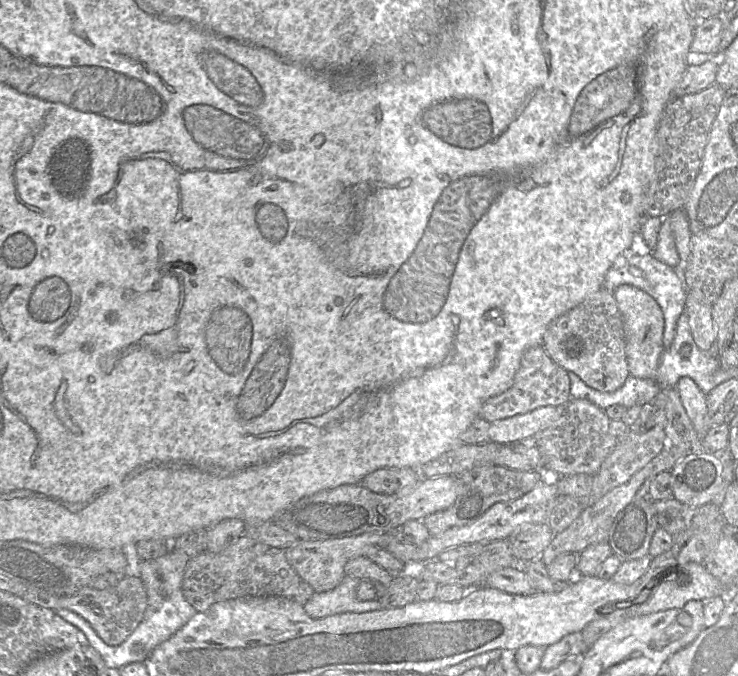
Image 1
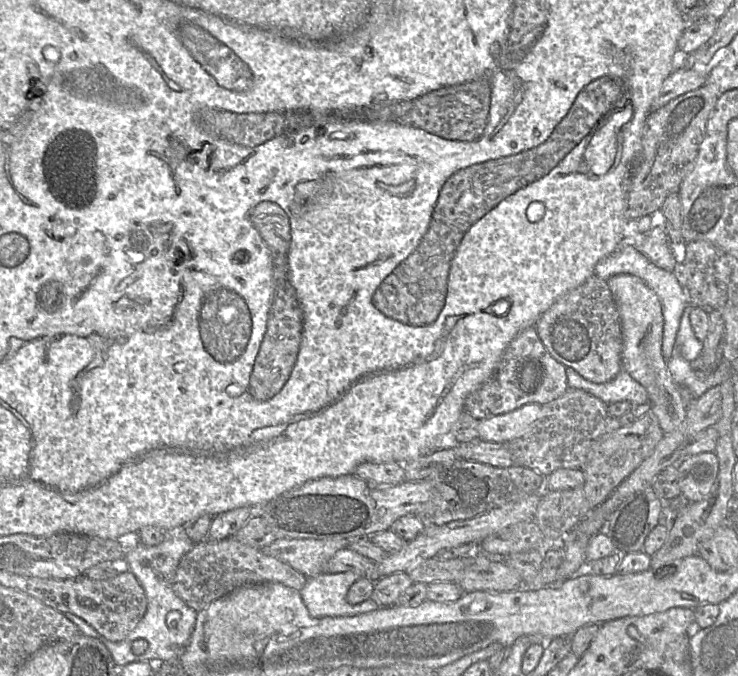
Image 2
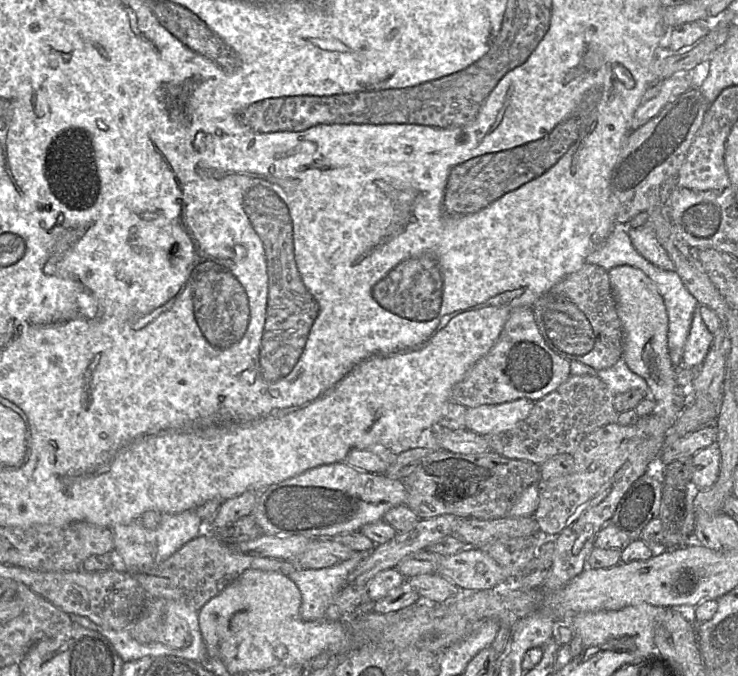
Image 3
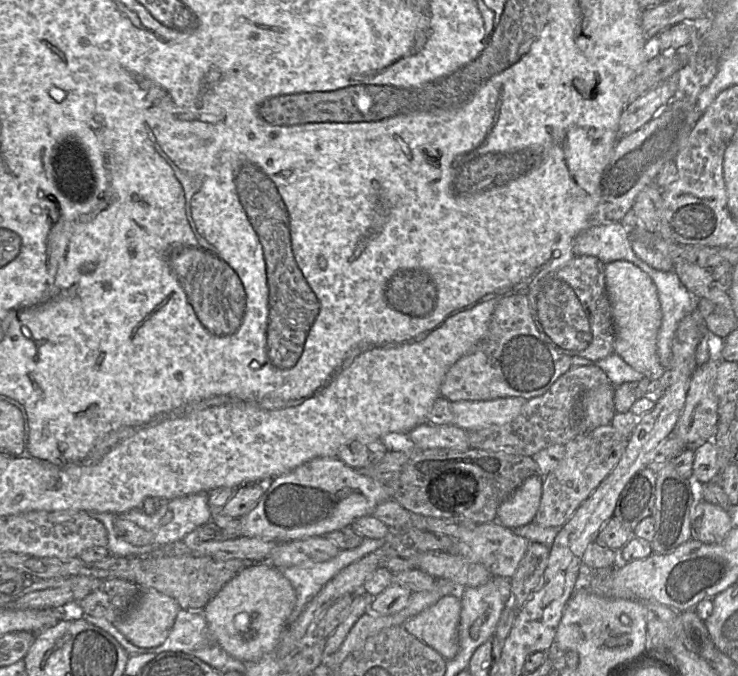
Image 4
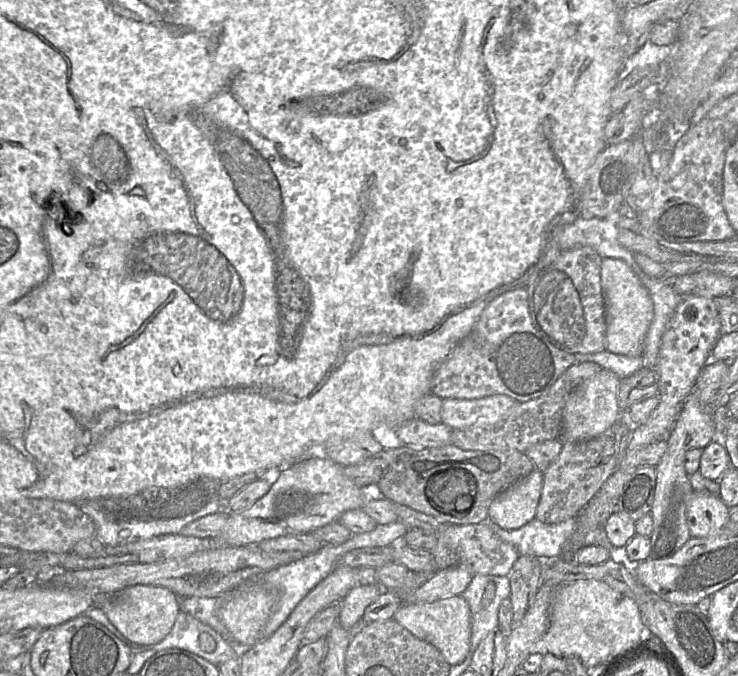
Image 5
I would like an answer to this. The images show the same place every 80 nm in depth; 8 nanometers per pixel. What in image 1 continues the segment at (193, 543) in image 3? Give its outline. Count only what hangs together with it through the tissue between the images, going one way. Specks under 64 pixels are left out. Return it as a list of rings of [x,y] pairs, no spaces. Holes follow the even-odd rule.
[[[244,534],[220,553],[211,553],[205,550],[189,558],[181,588],[186,601],[197,612],[206,611],[214,603],[240,597],[279,596],[304,606],[314,593],[313,588],[291,566],[283,549],[268,546]]]

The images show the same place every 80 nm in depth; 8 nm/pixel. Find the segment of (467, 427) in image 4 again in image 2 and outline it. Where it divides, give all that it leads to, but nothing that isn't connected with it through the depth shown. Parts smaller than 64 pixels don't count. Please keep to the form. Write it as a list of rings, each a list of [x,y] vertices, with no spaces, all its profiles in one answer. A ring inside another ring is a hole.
[[[525,404],[511,412],[480,419],[477,426],[479,438],[484,441],[505,443],[522,436],[539,417],[540,404]]]

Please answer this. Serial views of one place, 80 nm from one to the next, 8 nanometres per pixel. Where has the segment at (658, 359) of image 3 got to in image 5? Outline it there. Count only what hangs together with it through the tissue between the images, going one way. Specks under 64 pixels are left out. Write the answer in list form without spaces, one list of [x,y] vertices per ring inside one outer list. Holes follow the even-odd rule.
[[[611,258],[602,260],[601,285],[605,299],[605,350],[624,356],[643,357],[644,340],[654,316],[648,290],[624,261]]]

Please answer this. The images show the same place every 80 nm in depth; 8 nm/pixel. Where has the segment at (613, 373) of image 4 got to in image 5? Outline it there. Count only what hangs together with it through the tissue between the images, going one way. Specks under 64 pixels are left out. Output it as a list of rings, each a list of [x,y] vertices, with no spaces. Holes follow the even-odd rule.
[[[607,350],[592,354],[575,354],[575,364],[593,362],[615,373],[620,380],[626,378],[644,366],[643,357],[630,357],[614,354]]]

